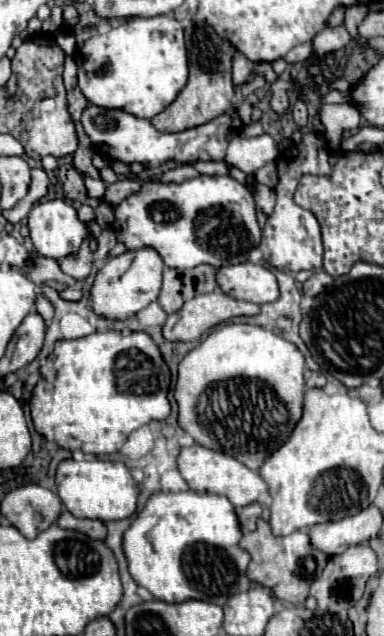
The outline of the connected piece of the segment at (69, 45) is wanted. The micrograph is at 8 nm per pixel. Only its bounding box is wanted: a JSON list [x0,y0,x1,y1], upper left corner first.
[56,30,76,56]

